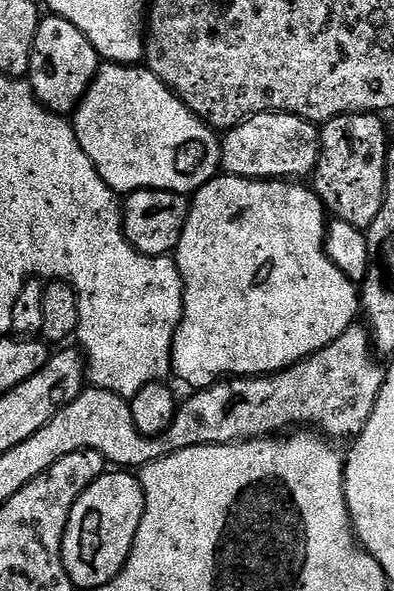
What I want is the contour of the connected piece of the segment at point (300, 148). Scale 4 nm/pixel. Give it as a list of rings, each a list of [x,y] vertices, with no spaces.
[[[256,114],[224,131],[221,138],[221,170],[237,178],[305,180],[316,170],[320,155],[318,123],[294,114]]]

